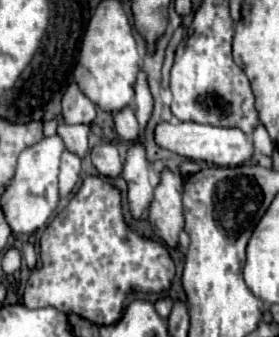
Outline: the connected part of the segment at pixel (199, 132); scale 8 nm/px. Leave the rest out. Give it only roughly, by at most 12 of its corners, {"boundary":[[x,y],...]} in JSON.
{"boundary":[[160,122],[154,140],[178,156],[216,166],[252,158],[238,128]]}

